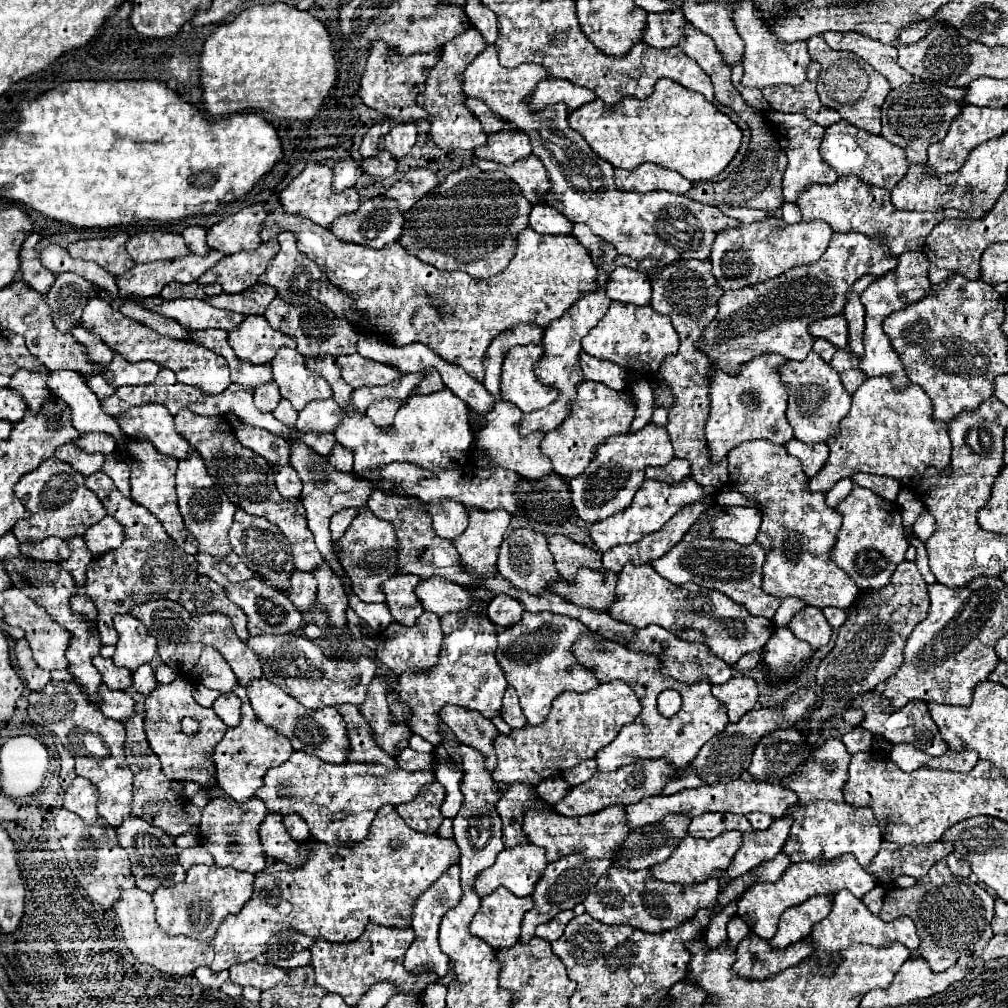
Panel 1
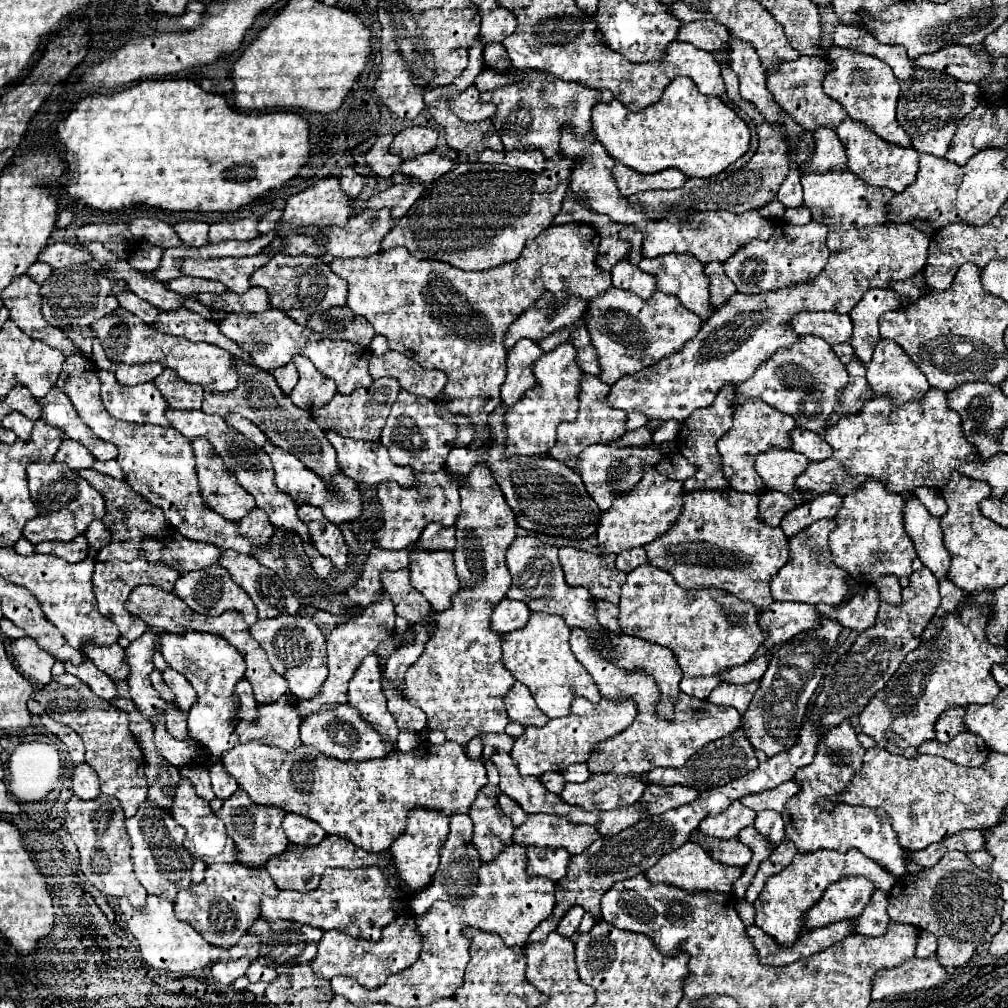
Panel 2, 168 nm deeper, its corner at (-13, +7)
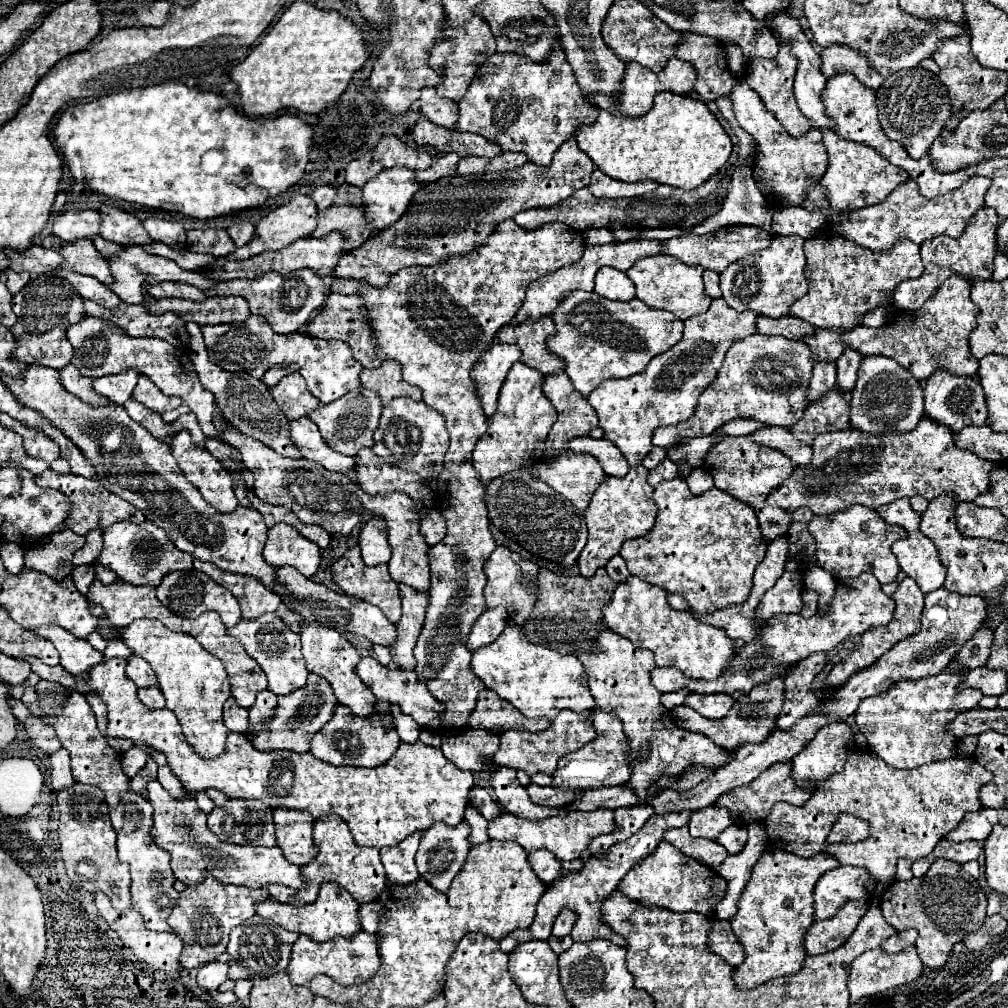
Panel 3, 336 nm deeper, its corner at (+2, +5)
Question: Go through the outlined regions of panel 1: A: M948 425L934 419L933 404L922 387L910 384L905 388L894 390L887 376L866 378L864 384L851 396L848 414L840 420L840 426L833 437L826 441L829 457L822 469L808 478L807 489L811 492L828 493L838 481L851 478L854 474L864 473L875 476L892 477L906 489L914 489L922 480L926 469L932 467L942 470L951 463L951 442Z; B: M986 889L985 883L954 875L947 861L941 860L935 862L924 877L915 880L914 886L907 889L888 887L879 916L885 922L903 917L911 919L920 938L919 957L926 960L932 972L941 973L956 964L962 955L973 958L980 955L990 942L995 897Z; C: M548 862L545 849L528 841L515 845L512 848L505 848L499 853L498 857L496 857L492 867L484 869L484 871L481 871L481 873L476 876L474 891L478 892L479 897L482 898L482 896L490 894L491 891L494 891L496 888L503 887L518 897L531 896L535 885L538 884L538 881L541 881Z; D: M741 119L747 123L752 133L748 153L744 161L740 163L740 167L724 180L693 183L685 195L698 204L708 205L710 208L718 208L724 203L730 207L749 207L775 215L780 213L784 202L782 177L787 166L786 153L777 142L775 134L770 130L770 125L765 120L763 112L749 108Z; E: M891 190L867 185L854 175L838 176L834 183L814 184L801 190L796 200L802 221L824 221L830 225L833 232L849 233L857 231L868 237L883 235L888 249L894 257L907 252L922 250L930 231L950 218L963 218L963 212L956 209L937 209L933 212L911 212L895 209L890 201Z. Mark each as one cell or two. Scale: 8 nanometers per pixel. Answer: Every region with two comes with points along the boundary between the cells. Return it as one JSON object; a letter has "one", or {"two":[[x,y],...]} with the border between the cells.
{"A":"one","B":"one","C":"one","D":"one","E":"one"}

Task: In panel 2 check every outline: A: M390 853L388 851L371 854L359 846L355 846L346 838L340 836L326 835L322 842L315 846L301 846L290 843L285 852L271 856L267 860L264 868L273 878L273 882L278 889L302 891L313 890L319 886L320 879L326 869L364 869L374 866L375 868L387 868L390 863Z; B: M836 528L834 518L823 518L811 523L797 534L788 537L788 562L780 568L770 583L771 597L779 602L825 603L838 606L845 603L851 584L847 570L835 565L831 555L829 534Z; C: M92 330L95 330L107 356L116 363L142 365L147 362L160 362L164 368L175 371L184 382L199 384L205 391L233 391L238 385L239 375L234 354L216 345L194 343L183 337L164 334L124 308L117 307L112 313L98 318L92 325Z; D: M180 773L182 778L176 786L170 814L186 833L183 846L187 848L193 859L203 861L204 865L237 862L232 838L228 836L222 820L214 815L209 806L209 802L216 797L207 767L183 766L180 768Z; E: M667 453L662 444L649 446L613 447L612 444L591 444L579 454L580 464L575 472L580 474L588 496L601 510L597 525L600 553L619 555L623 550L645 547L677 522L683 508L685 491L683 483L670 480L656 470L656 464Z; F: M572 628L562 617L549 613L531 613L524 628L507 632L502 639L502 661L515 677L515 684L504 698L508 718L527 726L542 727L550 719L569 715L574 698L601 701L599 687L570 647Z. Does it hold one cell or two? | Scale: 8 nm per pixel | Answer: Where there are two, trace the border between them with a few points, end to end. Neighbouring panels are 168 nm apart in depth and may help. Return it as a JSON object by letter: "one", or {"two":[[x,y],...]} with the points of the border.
{"A":"one","B":"one","C":"one","D":{"two":[[182,777],[186,777],[192,783],[194,791],[208,802]]},"E":{"two":[[655,466],[646,465],[643,468],[639,481],[631,489],[620,494],[602,512]]},"F":{"two":[[515,681],[520,681],[530,691],[537,707],[550,718]]}}

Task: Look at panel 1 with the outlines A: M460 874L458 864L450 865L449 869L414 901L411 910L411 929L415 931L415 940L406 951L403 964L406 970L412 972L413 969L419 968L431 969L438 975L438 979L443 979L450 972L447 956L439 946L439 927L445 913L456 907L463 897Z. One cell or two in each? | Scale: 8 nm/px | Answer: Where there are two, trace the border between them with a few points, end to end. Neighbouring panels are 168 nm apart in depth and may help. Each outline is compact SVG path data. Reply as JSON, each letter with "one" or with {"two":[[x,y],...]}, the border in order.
{"A":"one"}

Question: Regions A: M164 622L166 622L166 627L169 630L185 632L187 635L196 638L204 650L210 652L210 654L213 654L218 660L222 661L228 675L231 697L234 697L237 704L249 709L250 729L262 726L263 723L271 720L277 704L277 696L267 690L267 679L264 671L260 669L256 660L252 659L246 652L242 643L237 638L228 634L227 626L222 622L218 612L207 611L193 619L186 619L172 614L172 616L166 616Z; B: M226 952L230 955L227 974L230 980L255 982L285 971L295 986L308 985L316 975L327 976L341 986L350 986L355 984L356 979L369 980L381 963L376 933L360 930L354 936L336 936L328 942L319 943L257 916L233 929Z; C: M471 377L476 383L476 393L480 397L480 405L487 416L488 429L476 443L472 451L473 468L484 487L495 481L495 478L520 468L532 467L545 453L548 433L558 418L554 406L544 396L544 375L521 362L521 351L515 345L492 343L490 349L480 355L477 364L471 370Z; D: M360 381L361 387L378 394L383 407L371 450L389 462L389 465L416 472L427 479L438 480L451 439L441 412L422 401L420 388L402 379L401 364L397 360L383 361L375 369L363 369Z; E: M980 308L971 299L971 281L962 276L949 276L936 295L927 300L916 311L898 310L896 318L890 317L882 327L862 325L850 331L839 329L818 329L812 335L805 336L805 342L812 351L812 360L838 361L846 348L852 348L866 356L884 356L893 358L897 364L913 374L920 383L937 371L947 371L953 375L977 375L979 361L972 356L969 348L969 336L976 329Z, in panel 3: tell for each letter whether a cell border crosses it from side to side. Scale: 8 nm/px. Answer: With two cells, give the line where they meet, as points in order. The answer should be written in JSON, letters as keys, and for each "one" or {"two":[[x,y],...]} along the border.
{"A":{"two":[[266,689],[263,689],[255,697],[249,708]]},"B":{"two":[[299,935],[291,946],[289,961],[285,970]]},"C":{"two":[[520,361],[517,361],[511,367],[503,379],[498,392],[495,410],[487,418]]},"D":{"two":[[421,401],[409,396],[398,396],[383,407]]},"E":"one"}

